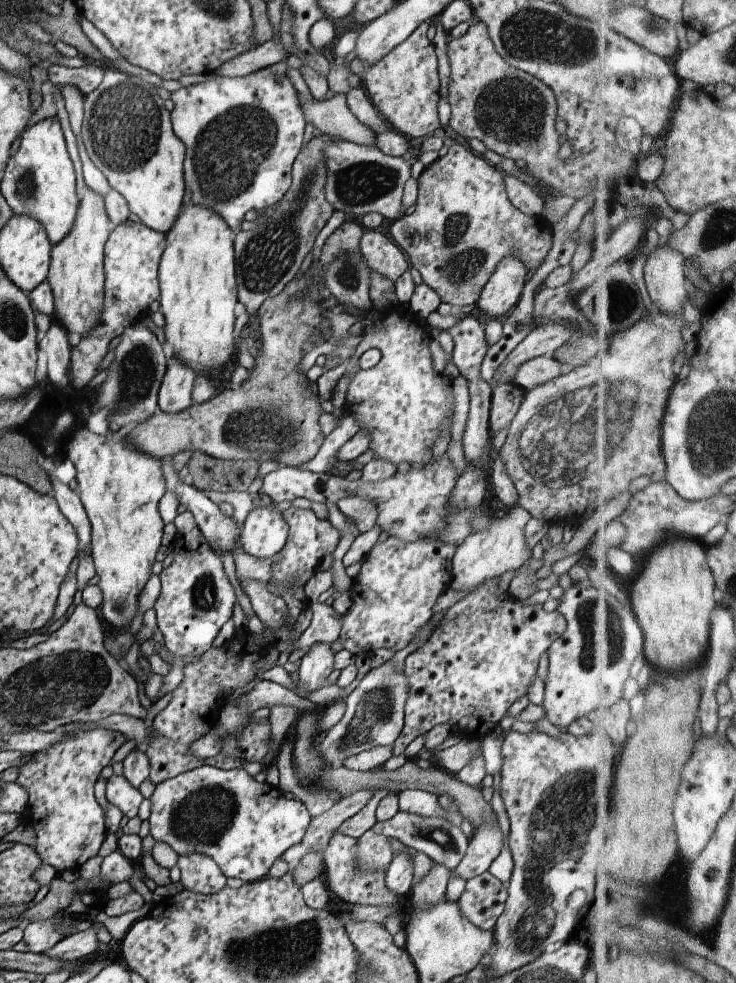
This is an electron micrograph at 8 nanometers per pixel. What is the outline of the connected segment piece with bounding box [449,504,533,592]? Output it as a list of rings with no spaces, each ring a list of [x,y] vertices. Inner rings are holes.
[[[518,504],[503,517],[490,518],[487,529],[474,532],[455,550],[451,566],[449,586],[462,592],[473,589],[490,578],[500,577],[508,570],[518,570],[532,557],[532,550],[527,545],[525,526],[533,516]]]

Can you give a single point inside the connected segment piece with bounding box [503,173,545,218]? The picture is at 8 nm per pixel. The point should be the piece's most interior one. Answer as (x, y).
(522, 195)

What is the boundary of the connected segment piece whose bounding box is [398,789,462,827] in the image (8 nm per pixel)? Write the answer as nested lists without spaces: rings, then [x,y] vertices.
[[[408,789],[398,793],[399,810],[416,813],[424,817],[442,817],[460,827],[462,814],[445,811],[434,793],[420,789]]]

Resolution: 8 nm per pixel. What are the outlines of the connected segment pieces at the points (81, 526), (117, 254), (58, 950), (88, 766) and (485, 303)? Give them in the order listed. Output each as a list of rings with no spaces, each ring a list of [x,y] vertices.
[[[48,472],[51,480],[51,495],[58,503],[62,514],[72,523],[78,537],[79,553],[90,551],[91,548],[91,524],[85,508],[80,500],[77,490],[73,491]]]
[[[124,223],[109,234],[103,258],[105,297],[101,319],[91,331],[81,336],[78,344],[71,347],[69,388],[87,388],[90,380],[100,372],[98,367],[108,354],[110,342],[122,335],[125,329],[137,324],[156,306],[161,295],[158,267],[165,246],[166,235],[142,223]]]
[[[97,923],[93,924],[93,927],[91,926],[88,930],[66,936],[52,948],[40,954],[69,963],[74,963],[75,961],[84,962],[84,958],[94,956],[100,950],[100,942],[96,937],[96,927]]]
[[[105,728],[92,731],[76,731],[65,734],[65,739],[50,748],[38,751],[19,768],[19,782],[29,794],[28,804],[20,813],[21,823],[34,828],[36,834],[36,852],[44,865],[53,866],[58,875],[64,870],[79,871],[86,860],[98,854],[102,842],[107,835],[104,824],[103,808],[94,797],[94,784],[104,766],[112,764],[115,752],[124,744],[127,738],[118,731]]]
[[[506,255],[484,285],[476,303],[478,308],[491,317],[504,320],[521,299],[529,271],[520,256]]]

